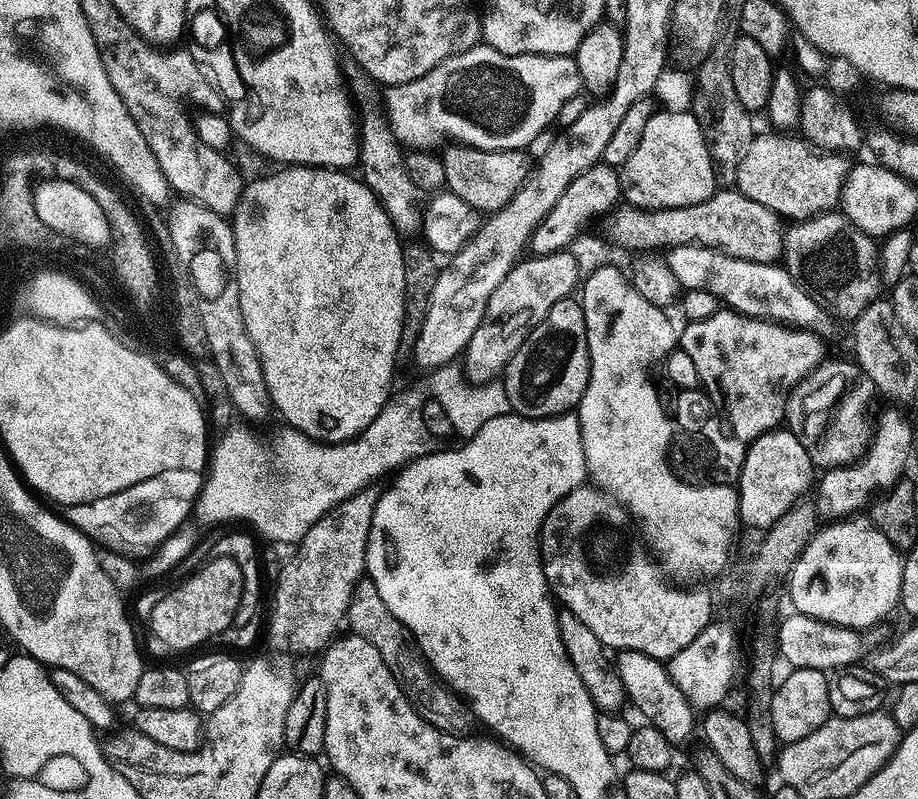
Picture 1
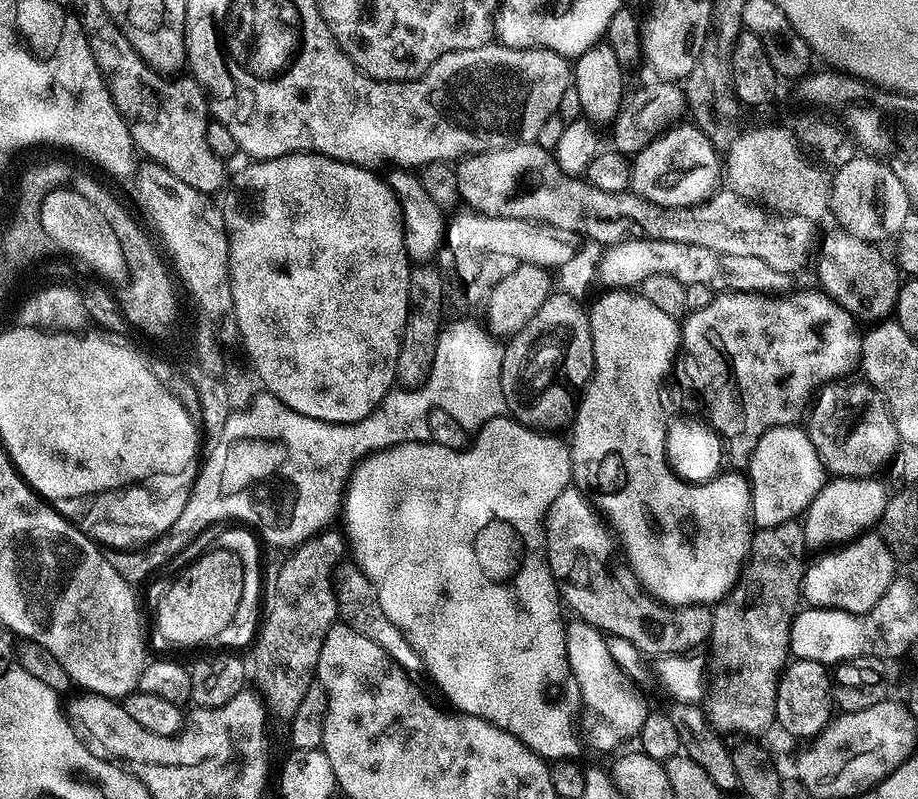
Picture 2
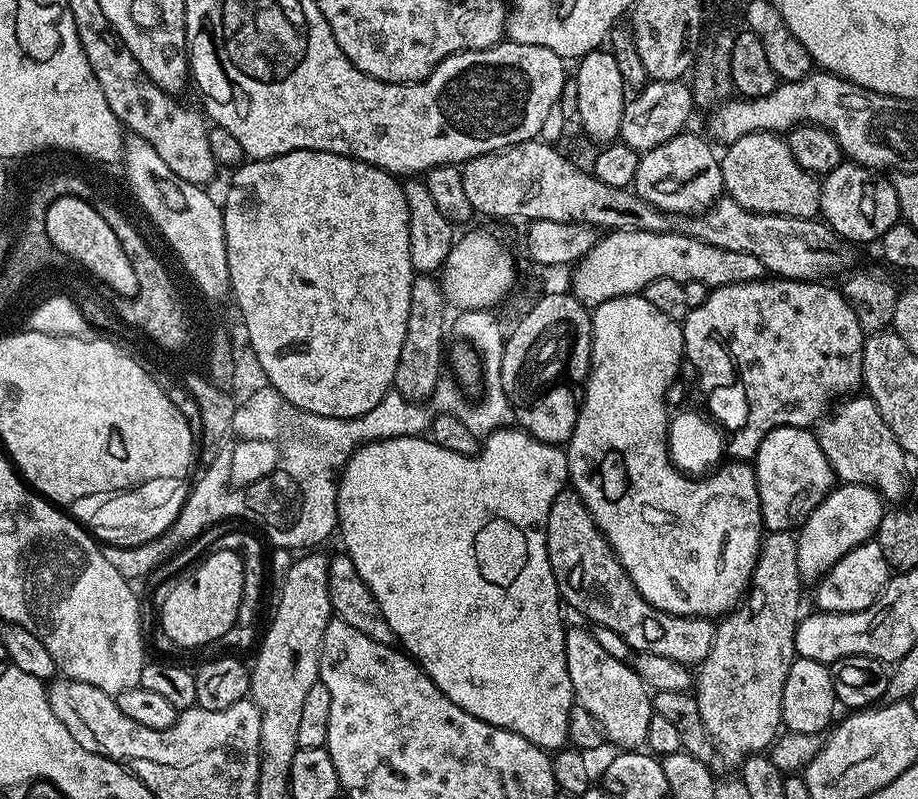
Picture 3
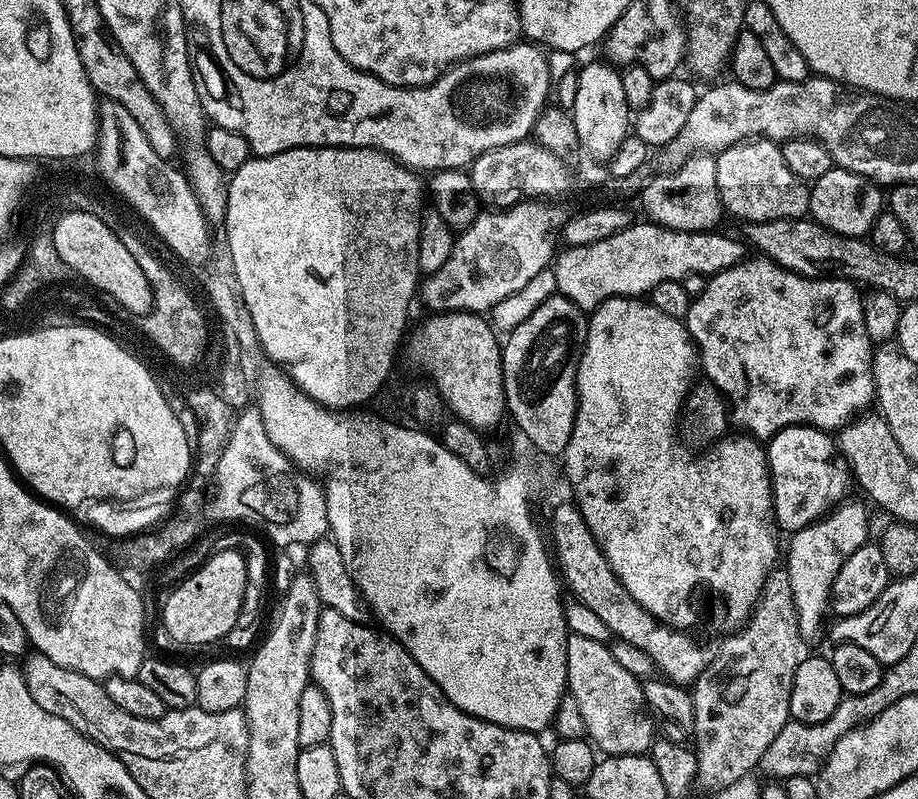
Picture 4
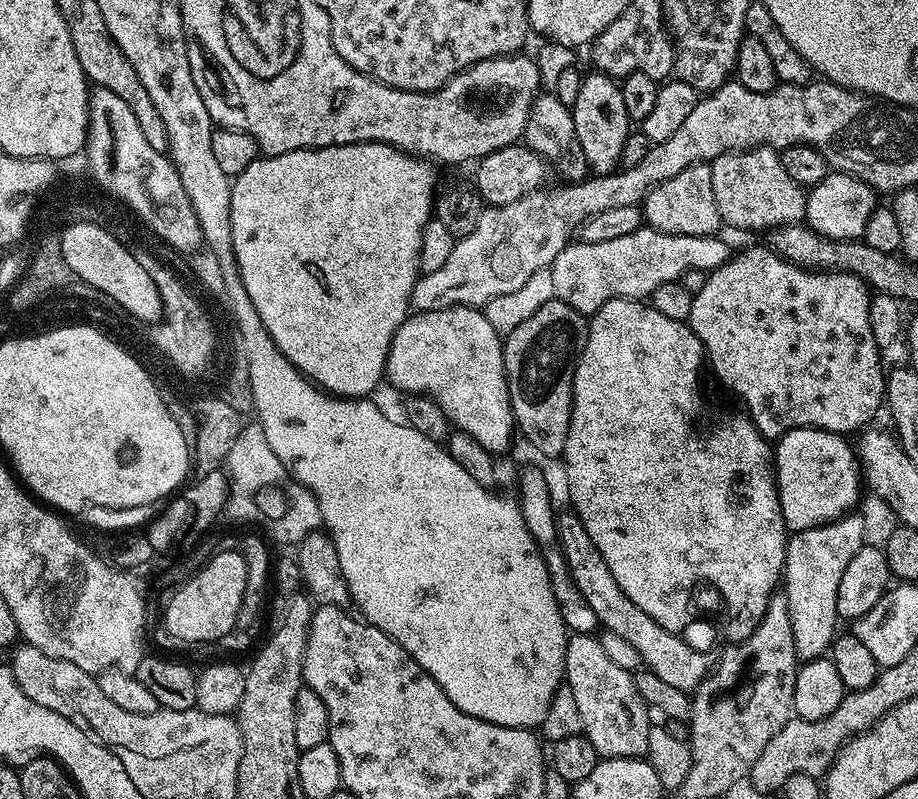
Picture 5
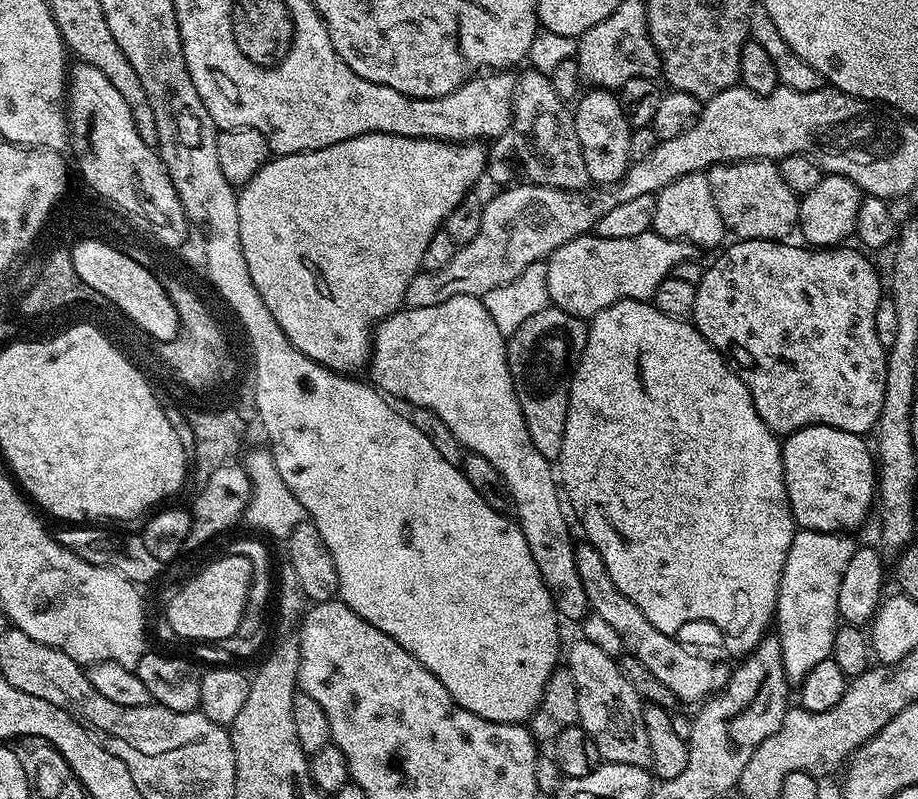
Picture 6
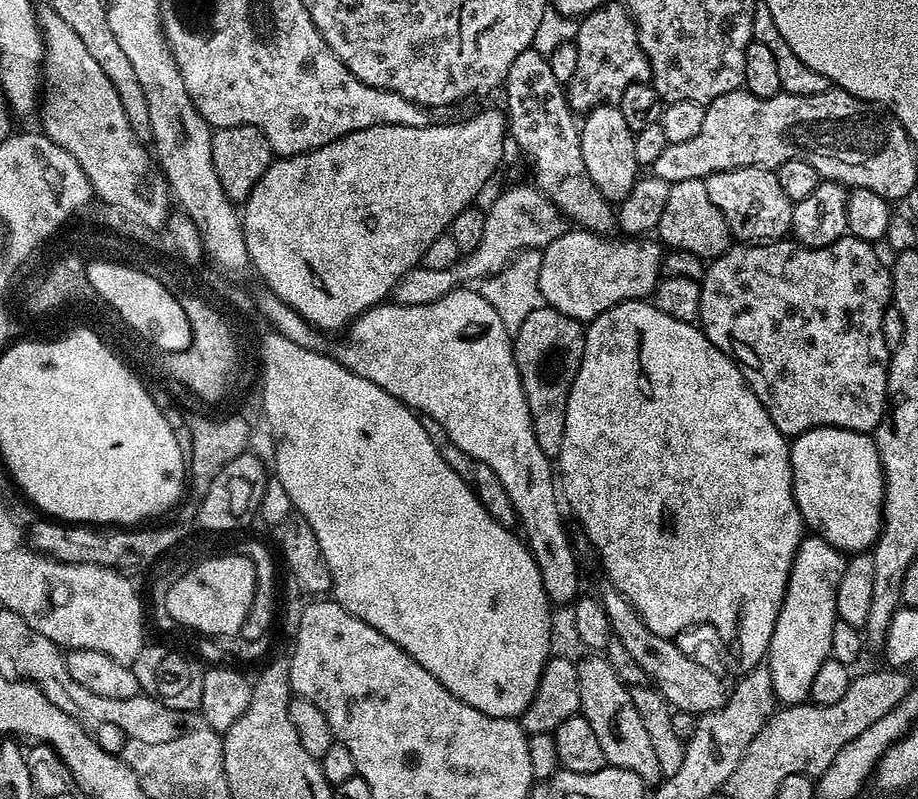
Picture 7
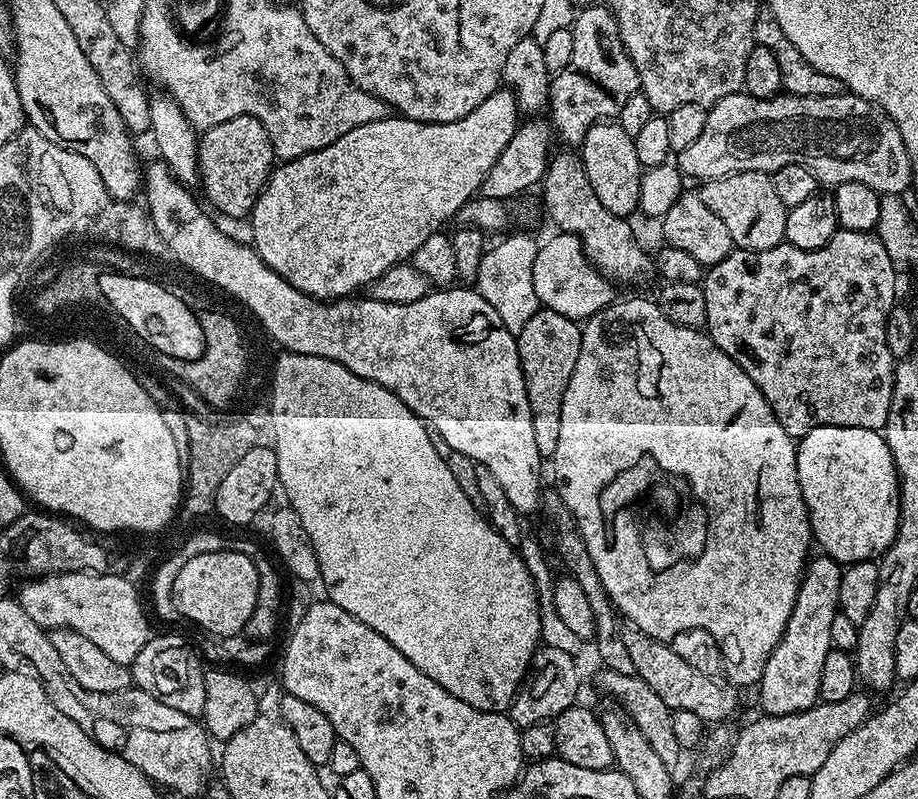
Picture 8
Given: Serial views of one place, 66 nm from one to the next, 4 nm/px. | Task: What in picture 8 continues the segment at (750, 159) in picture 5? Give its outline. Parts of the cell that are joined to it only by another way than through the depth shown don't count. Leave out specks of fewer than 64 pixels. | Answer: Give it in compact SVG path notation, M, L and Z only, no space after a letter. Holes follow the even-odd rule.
M743 172L730 174L726 178L705 180L699 185L698 191L707 208L714 210L714 214L722 218L726 230L730 230L730 238L736 248L761 252L785 243L789 208L782 206L769 173Z

